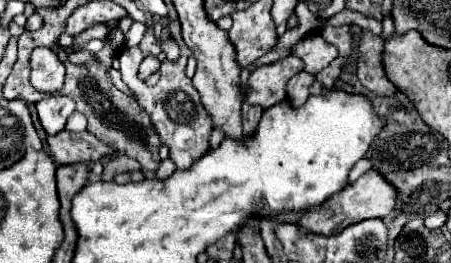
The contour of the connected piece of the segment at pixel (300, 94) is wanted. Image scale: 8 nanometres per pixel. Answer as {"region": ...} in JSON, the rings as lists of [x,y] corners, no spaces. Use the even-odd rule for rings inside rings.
{"region":[[[300,72],[300,74],[296,74],[290,82],[288,82],[288,100],[294,104],[294,106],[302,106],[304,102],[306,102],[306,98],[308,98],[308,88],[312,86],[312,82],[316,80],[316,76],[314,74],[310,74],[310,72]]]}

